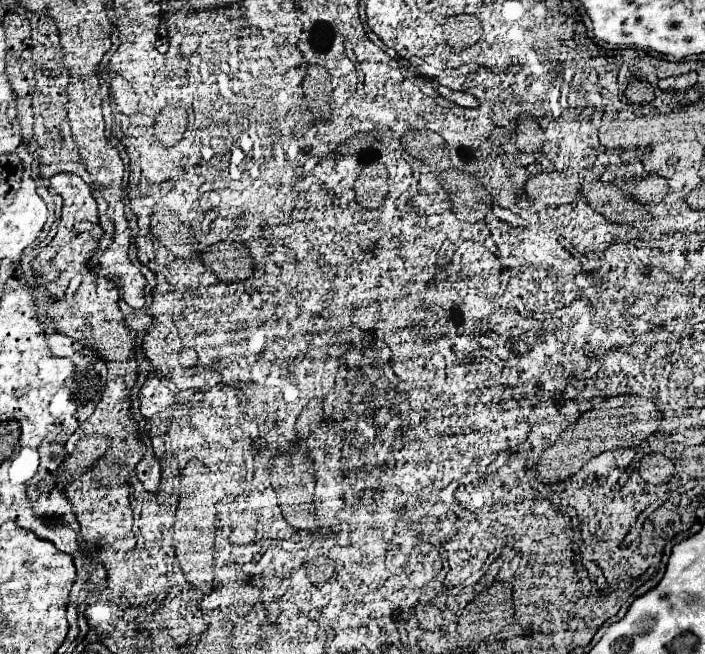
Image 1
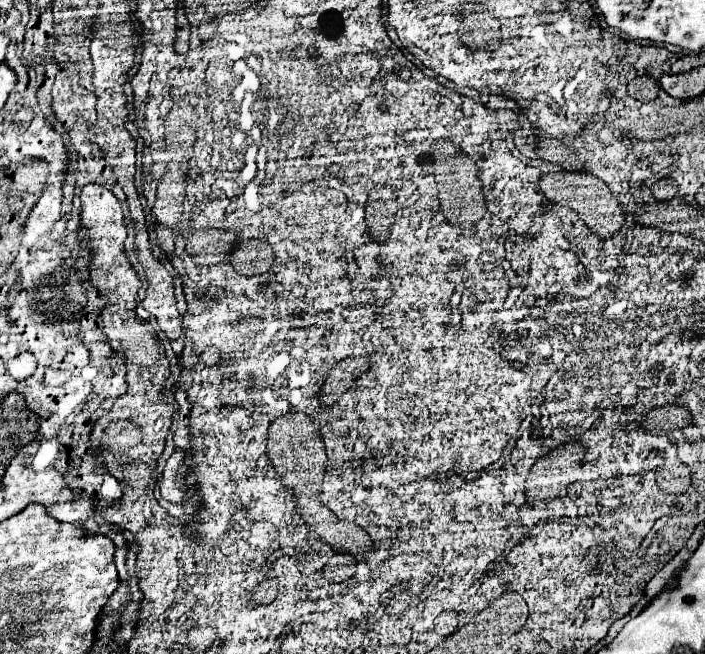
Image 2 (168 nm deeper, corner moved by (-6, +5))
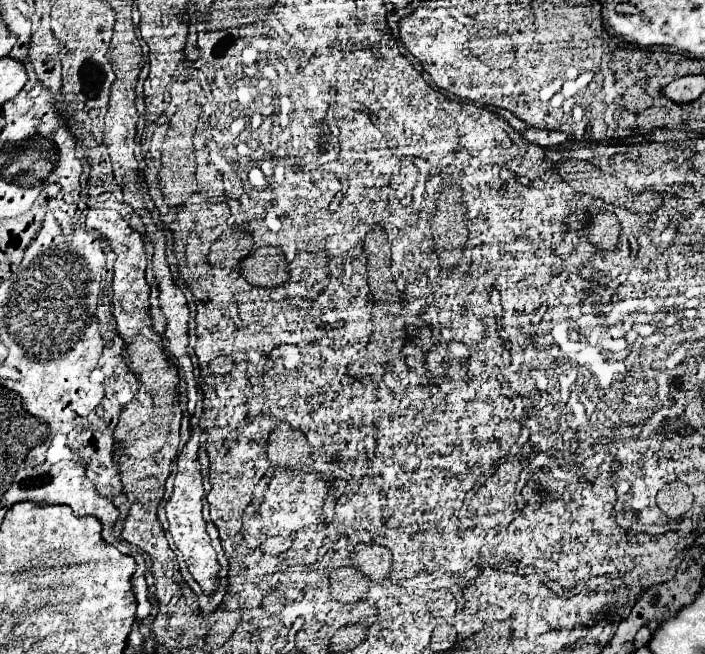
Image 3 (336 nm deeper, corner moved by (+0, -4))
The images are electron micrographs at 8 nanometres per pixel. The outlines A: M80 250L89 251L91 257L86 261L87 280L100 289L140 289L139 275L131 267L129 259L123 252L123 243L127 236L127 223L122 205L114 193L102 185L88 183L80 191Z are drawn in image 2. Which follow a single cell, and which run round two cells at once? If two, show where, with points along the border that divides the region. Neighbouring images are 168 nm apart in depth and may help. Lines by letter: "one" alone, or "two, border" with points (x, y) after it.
A: one

